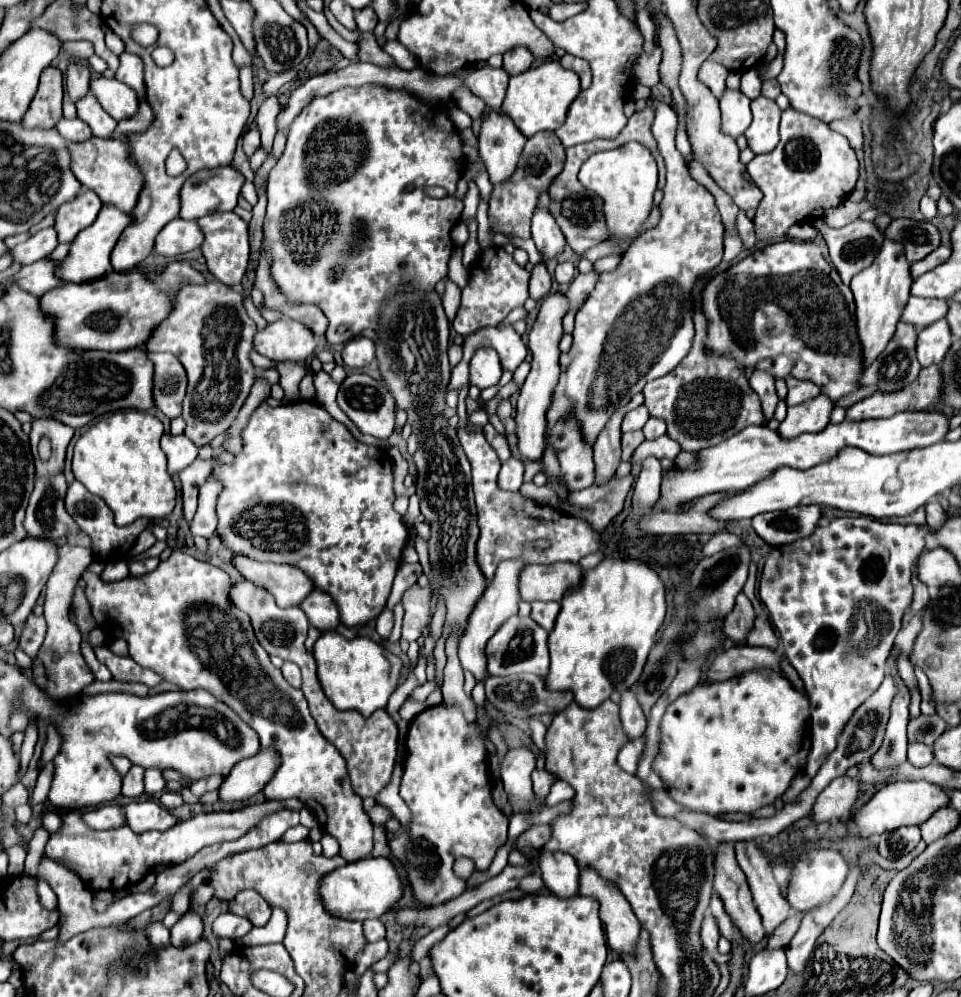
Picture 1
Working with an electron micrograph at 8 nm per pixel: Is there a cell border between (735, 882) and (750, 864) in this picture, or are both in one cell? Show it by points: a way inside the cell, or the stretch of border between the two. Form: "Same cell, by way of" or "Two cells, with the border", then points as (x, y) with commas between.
Two cells, with the border (734, 845), (737, 862), (747, 877), (756, 909), (762, 918), (762, 925), (766, 936)

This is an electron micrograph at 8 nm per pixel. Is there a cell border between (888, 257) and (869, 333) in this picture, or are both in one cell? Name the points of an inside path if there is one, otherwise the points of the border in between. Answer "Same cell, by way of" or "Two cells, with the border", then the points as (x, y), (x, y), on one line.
Same cell, by way of (879, 295)

